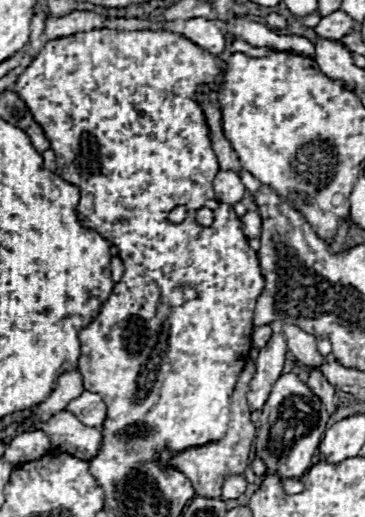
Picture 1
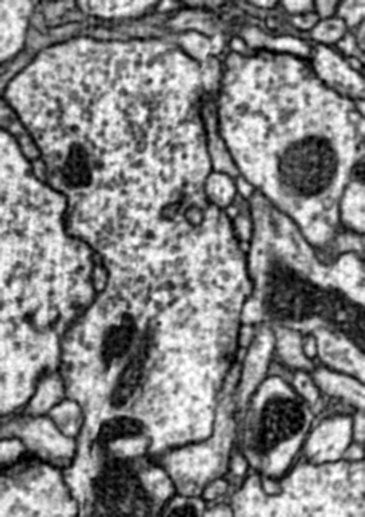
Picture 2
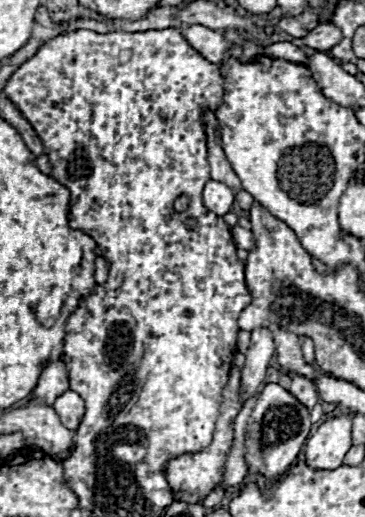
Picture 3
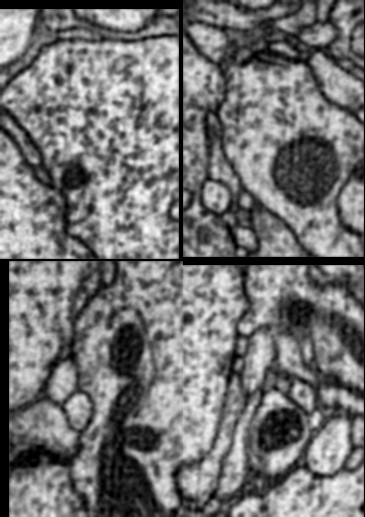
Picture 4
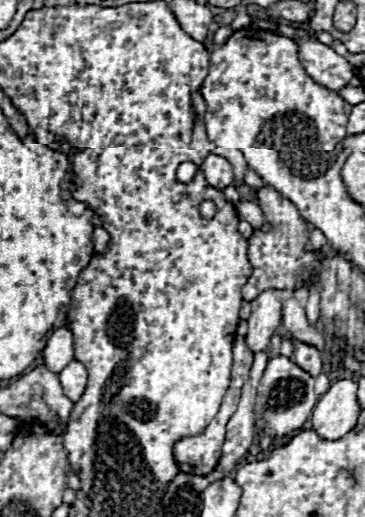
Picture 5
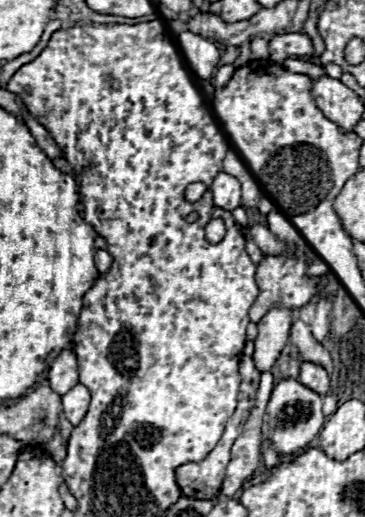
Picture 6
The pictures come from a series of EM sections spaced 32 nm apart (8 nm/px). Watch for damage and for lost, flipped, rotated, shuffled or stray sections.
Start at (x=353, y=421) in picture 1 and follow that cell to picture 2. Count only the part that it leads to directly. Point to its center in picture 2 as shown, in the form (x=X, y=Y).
(x=328, y=442)

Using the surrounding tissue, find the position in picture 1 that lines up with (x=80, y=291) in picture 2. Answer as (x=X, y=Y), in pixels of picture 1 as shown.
(x=96, y=282)

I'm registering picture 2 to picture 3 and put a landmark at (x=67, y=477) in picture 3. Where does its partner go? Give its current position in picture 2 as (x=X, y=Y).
(x=65, y=484)

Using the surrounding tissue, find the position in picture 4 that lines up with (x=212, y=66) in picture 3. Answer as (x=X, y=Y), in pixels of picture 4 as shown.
(x=211, y=64)

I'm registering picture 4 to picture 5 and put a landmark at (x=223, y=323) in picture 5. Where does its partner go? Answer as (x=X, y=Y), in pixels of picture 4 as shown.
(x=219, y=357)

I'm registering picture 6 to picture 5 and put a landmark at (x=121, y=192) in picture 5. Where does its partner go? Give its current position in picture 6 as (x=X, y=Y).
(x=127, y=214)

